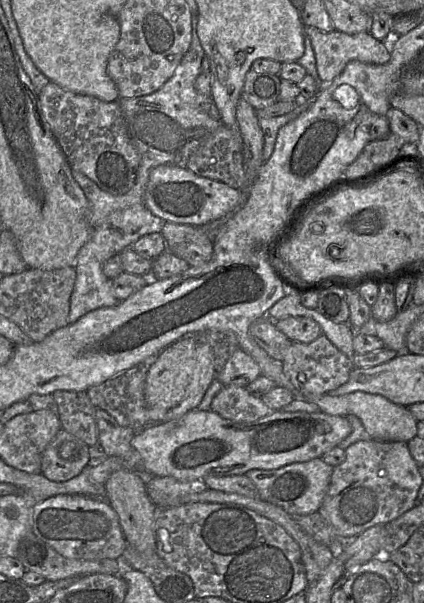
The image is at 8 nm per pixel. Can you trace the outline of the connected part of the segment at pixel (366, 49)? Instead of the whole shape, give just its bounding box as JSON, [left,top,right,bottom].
[304,26,391,83]

